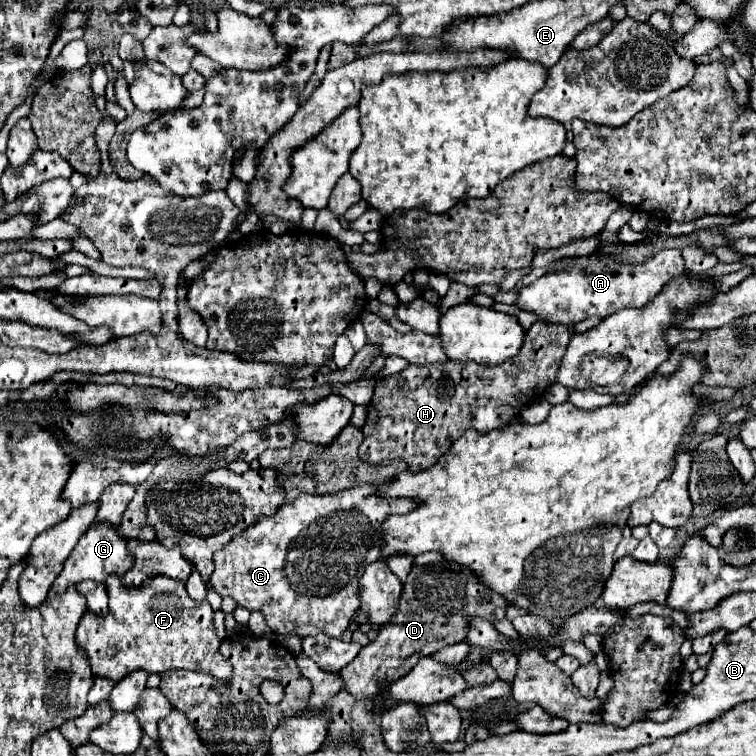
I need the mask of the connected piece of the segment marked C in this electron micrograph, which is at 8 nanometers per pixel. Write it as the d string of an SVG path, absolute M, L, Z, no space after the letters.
M361 485L355 489L343 489L339 493L301 493L293 501L281 505L275 515L261 517L251 529L233 537L227 547L213 555L215 571L211 583L215 591L231 595L237 605L249 611L261 611L267 625L277 635L331 635L341 637L349 627L353 613L359 609L359 577L369 563L381 559L383 551L383 523L391 515L405 515L419 505L417 499L381 497L375 485Z

